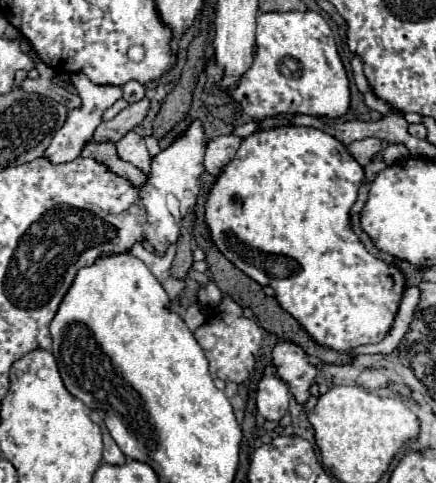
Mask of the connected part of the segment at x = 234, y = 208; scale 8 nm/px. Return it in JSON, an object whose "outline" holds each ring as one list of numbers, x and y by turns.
{"outline":[[287,125,287,127,257,131,249,137,245,137,241,141,241,147,237,149,235,157,217,175,217,181,213,183,211,193,207,197,207,203,205,203,205,223,211,231,211,239,213,239,215,247,231,263,235,263,235,267,239,267,247,277,251,277,253,281,257,281,263,287,271,285,277,293,279,305,289,315,293,315,319,345,331,347,331,349,341,351,341,353,349,353,349,351,353,351,355,347,361,347,361,345,379,343,389,333,389,329,393,325,393,319,395,319,395,313,397,313,397,307,399,307,399,301,403,297,403,287,405,287,401,271,397,267,387,265,387,263,375,259,373,255,369,255,367,249,361,245,361,241,357,239,357,235,349,227,349,209,353,207,353,203,357,199,357,191,361,187,361,181,363,181,363,167,349,155,349,151,347,151,347,147,343,147,343,143,339,143,335,137,327,135,321,129]]}

